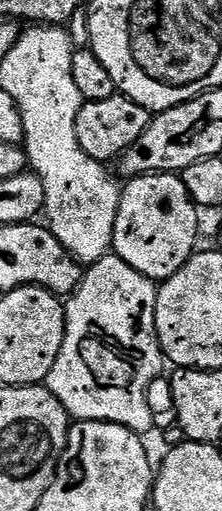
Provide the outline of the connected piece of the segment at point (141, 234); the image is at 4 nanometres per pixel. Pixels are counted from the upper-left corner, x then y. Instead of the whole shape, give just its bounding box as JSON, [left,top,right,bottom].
[113,172,200,282]

